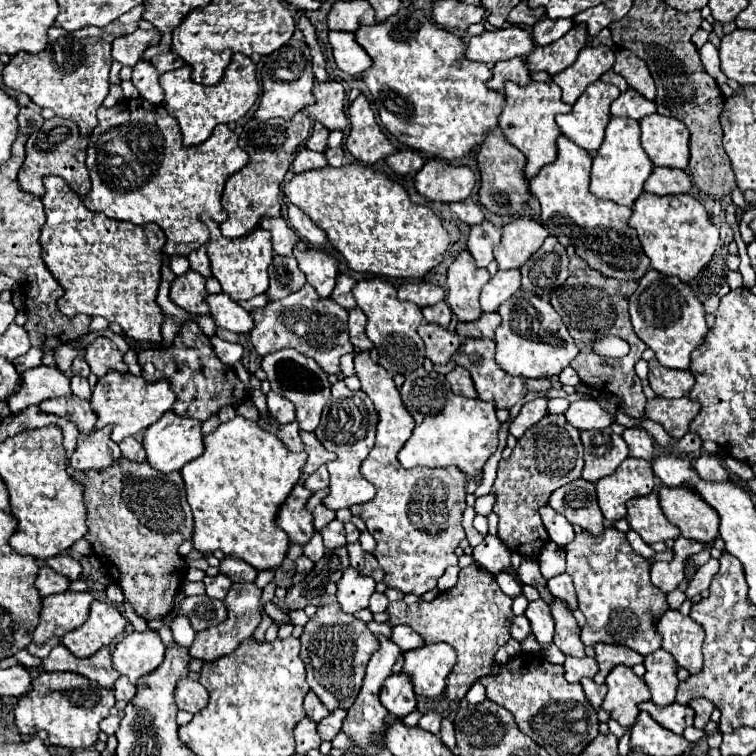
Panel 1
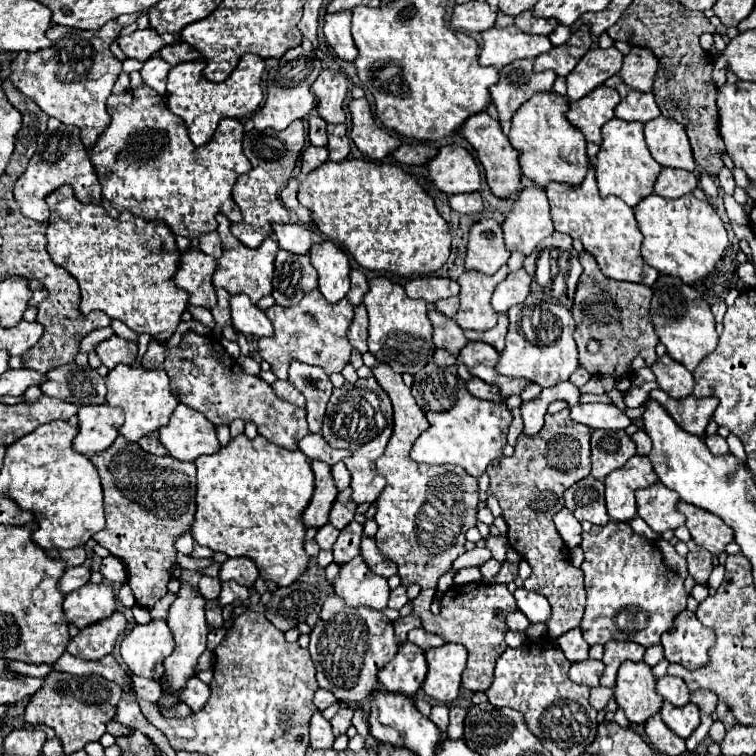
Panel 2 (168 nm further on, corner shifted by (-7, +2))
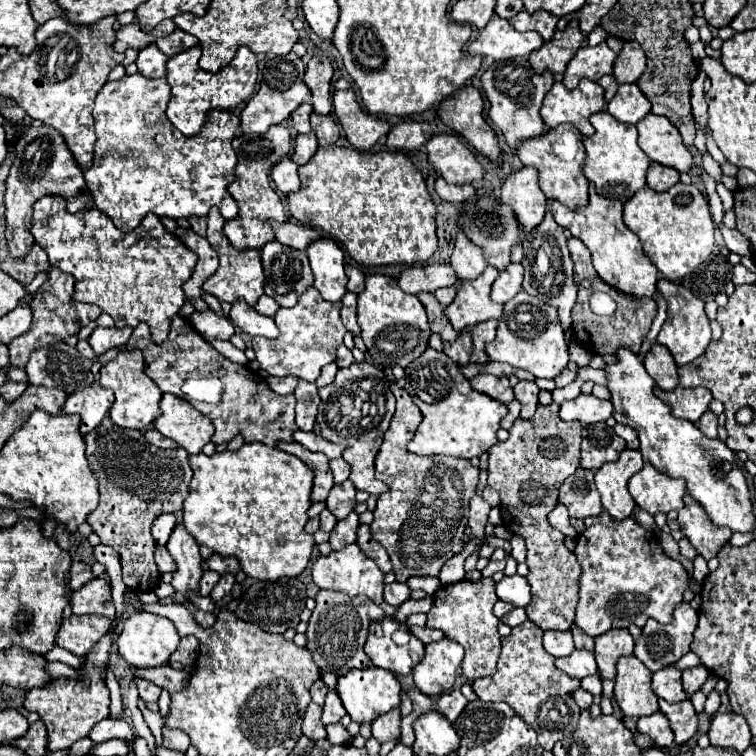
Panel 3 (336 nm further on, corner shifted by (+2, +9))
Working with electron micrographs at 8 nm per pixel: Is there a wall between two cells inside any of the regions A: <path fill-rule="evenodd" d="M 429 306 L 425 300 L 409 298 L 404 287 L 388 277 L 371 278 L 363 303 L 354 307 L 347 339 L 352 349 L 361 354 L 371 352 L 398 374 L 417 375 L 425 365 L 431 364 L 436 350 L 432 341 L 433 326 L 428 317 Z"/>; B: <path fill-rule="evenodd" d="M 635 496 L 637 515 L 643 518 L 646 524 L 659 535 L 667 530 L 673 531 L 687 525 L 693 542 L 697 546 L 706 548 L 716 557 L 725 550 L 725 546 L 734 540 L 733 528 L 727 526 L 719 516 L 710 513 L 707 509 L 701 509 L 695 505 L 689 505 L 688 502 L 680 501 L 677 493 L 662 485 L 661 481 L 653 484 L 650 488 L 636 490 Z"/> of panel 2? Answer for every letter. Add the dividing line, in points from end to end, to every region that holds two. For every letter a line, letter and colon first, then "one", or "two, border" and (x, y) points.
A: two, border (363, 303), (367, 314), (368, 351)
B: two, border (680, 501), (675, 507), (685, 517), (686, 524)

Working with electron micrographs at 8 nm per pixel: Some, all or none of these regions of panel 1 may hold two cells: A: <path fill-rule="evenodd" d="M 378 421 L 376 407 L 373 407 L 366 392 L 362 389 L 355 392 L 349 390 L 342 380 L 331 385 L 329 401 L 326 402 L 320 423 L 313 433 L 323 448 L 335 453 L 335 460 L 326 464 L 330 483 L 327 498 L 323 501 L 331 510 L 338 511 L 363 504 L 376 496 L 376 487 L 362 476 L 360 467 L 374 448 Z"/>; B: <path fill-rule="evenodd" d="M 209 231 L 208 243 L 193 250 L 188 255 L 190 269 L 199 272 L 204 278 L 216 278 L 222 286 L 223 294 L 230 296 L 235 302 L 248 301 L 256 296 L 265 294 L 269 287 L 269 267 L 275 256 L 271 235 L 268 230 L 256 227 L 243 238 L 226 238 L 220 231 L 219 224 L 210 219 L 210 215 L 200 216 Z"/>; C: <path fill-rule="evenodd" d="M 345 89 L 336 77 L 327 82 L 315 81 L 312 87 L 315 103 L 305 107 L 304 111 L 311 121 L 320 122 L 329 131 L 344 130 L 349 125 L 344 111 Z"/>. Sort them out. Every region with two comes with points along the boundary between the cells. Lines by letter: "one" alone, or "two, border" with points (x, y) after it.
A: one
B: two, border (205, 244), (208, 260), (212, 276)
C: one

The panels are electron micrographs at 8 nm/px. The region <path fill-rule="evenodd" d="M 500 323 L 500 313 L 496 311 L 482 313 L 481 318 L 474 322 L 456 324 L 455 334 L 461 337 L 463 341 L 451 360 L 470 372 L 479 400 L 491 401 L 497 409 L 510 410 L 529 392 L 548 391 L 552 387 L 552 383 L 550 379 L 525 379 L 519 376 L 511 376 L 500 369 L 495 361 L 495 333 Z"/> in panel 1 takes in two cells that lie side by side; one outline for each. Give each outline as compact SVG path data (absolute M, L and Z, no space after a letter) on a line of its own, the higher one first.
M482 313L480 319L470 323L456 324L455 334L462 339L466 338L486 338L495 340L496 329L501 323L500 313Z
M466 338L461 342L452 359L458 366L470 372L474 387L479 395L479 400L491 401L497 409L510 410L517 402L521 401L529 392L548 391L552 387L550 379L525 379L511 376L500 369L495 361L495 340L486 338Z

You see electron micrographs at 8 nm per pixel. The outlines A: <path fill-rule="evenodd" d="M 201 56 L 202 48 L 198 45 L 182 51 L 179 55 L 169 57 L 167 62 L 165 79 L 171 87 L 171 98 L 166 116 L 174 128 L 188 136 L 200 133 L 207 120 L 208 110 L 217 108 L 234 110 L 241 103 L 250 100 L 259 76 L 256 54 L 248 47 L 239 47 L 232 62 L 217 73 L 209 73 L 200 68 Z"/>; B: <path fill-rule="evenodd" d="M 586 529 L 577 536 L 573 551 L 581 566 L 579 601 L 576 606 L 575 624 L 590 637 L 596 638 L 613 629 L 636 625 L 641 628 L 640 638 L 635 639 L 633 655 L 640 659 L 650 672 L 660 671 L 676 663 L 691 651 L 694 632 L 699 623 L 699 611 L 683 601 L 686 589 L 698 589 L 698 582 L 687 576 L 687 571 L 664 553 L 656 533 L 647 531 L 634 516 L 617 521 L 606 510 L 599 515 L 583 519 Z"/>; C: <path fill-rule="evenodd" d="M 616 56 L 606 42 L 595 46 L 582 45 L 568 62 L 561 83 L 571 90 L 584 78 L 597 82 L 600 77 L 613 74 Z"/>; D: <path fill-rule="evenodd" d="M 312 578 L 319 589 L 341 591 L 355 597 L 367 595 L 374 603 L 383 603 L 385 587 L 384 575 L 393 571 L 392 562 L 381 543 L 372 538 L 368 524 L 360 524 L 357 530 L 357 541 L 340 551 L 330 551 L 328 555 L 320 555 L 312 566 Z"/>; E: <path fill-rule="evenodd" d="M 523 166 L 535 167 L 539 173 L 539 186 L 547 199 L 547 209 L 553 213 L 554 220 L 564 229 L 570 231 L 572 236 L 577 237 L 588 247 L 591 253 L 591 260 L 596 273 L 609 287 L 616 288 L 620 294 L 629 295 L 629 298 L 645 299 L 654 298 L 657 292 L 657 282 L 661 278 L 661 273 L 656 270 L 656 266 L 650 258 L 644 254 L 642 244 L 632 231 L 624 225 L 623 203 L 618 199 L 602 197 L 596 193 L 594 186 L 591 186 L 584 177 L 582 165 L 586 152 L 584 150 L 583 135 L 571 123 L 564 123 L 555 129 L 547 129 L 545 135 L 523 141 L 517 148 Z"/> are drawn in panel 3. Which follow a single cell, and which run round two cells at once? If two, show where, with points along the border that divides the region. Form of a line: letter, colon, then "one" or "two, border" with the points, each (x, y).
A: one
B: two, border (682, 601), (673, 607), (670, 620), (665, 624), (661, 624), (651, 617), (641, 628)
C: one
D: two, border (355, 543), (374, 561), (384, 574)
E: two, border (590, 185), (588, 187), (587, 203), (583, 206), (571, 209), (556, 200), (547, 200)

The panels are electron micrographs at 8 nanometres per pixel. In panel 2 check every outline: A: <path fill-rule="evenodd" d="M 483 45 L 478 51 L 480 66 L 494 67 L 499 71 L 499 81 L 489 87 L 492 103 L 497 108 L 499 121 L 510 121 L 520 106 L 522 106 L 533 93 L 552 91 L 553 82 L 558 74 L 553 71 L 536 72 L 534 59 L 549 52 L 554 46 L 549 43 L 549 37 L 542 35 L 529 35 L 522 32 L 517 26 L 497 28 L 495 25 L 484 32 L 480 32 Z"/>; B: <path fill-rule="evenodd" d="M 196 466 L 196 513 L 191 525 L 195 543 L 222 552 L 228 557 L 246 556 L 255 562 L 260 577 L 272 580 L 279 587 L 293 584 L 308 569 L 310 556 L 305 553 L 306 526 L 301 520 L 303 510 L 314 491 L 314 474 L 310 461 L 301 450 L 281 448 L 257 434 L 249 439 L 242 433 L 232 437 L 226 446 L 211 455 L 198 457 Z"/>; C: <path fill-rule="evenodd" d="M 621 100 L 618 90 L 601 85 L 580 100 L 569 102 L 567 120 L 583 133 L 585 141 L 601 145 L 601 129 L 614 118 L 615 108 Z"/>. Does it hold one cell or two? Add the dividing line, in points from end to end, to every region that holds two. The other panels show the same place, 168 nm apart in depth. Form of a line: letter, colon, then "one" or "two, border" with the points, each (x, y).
A: two, border (533, 59), (524, 57), (513, 60), (499, 71)
B: one
C: one

